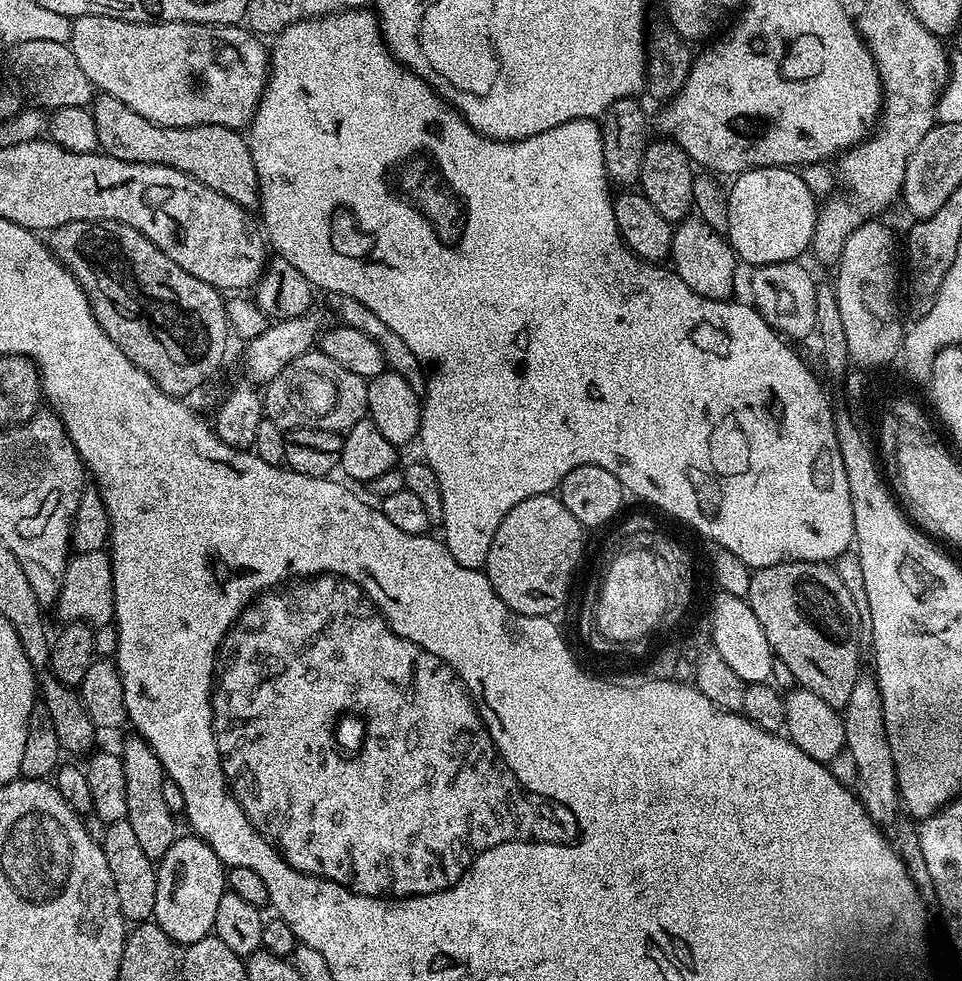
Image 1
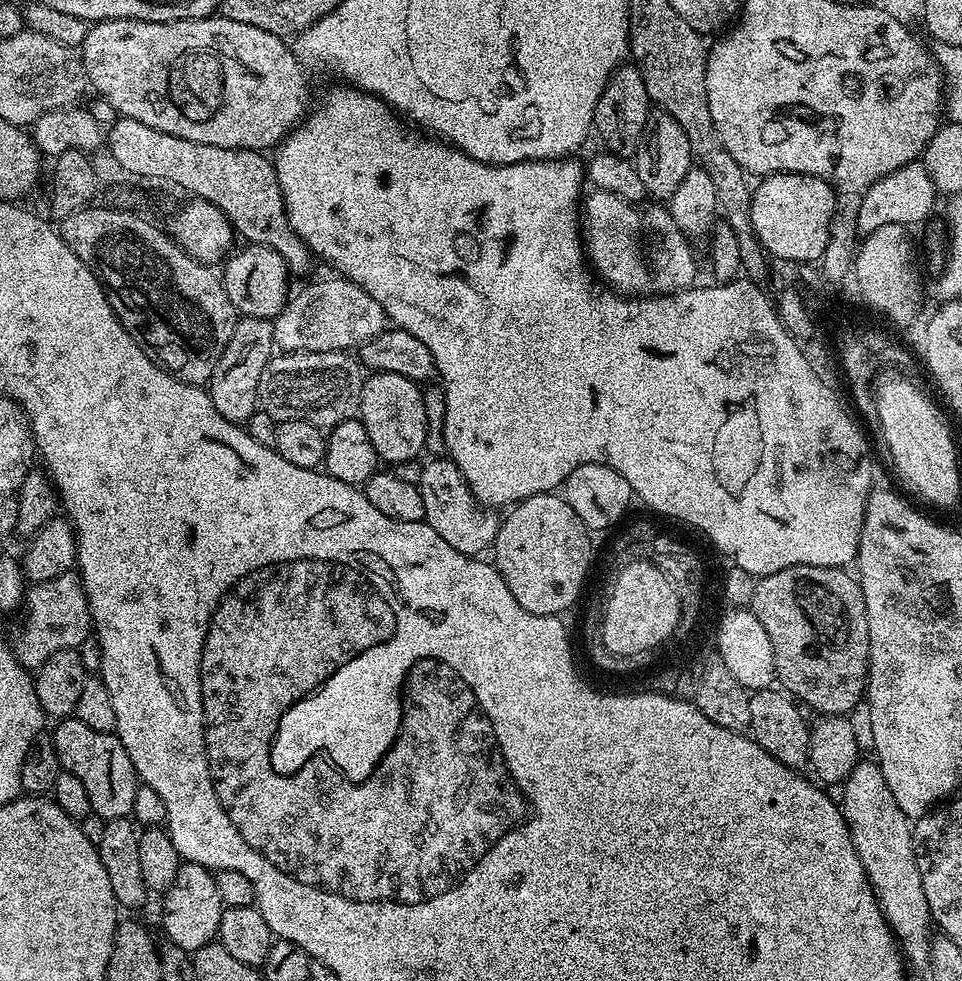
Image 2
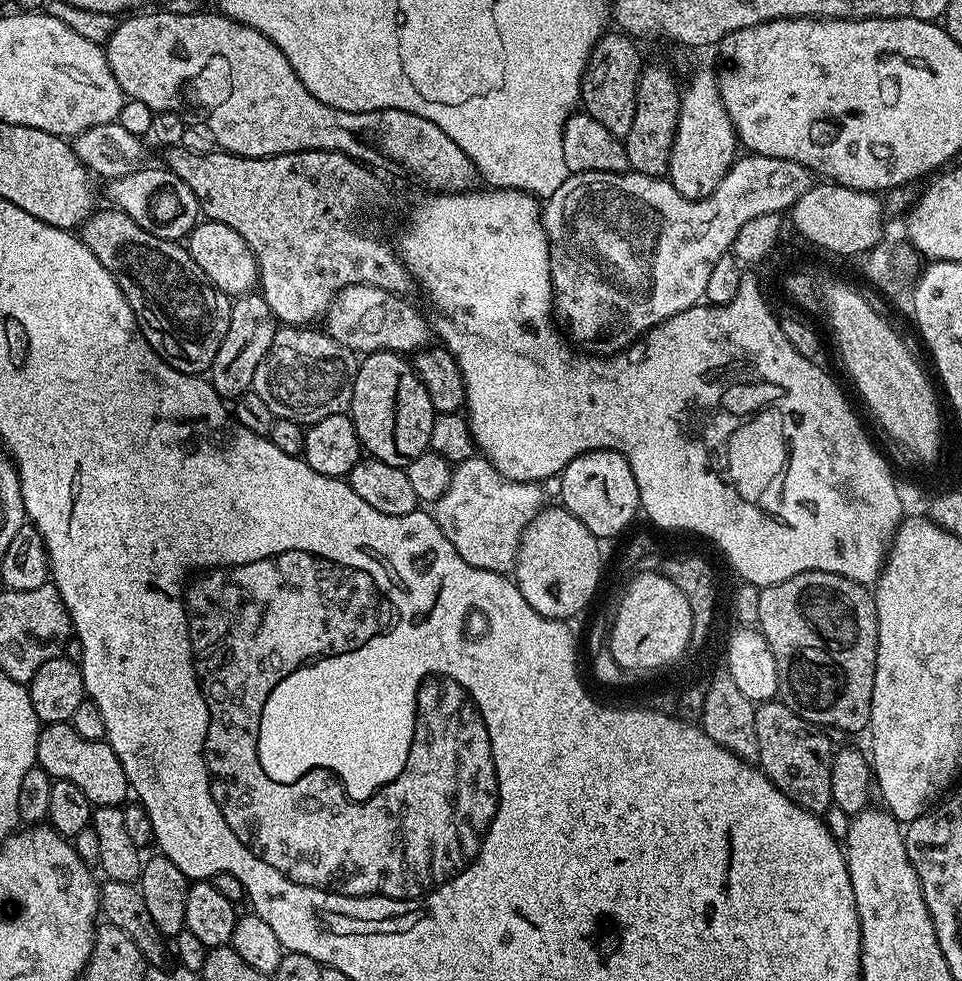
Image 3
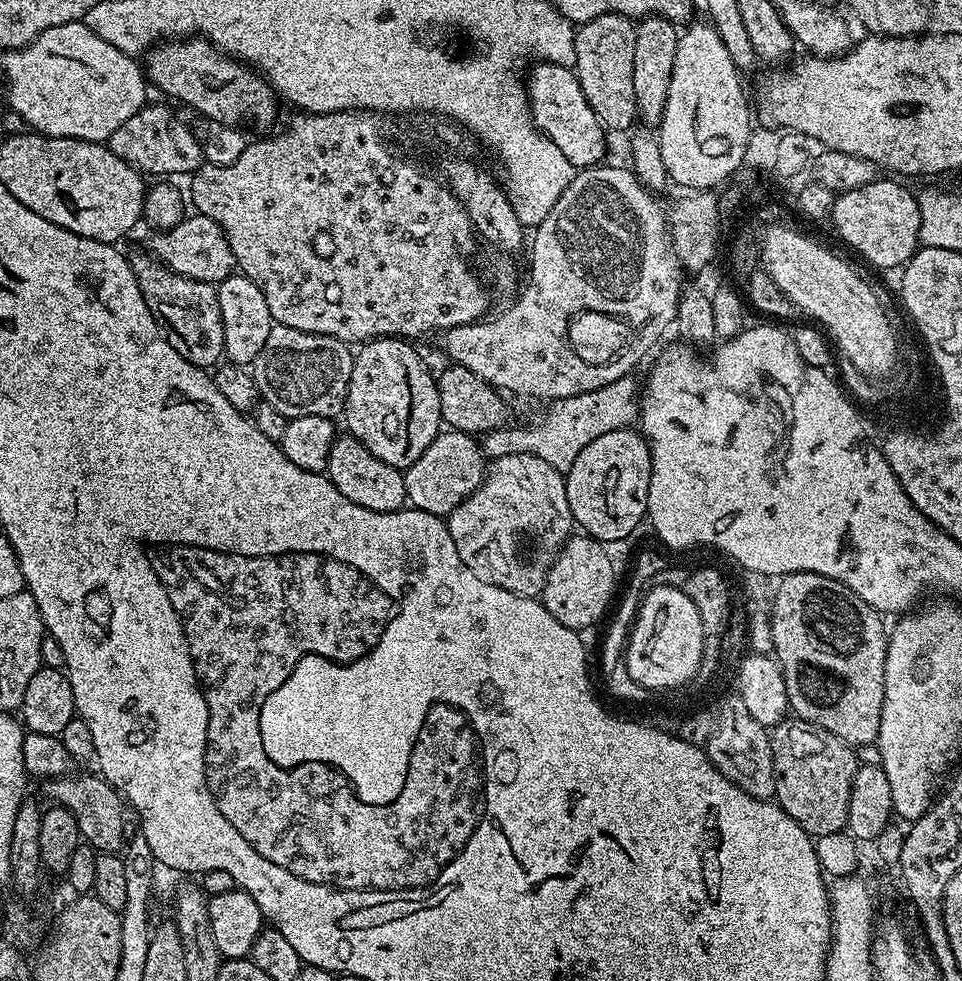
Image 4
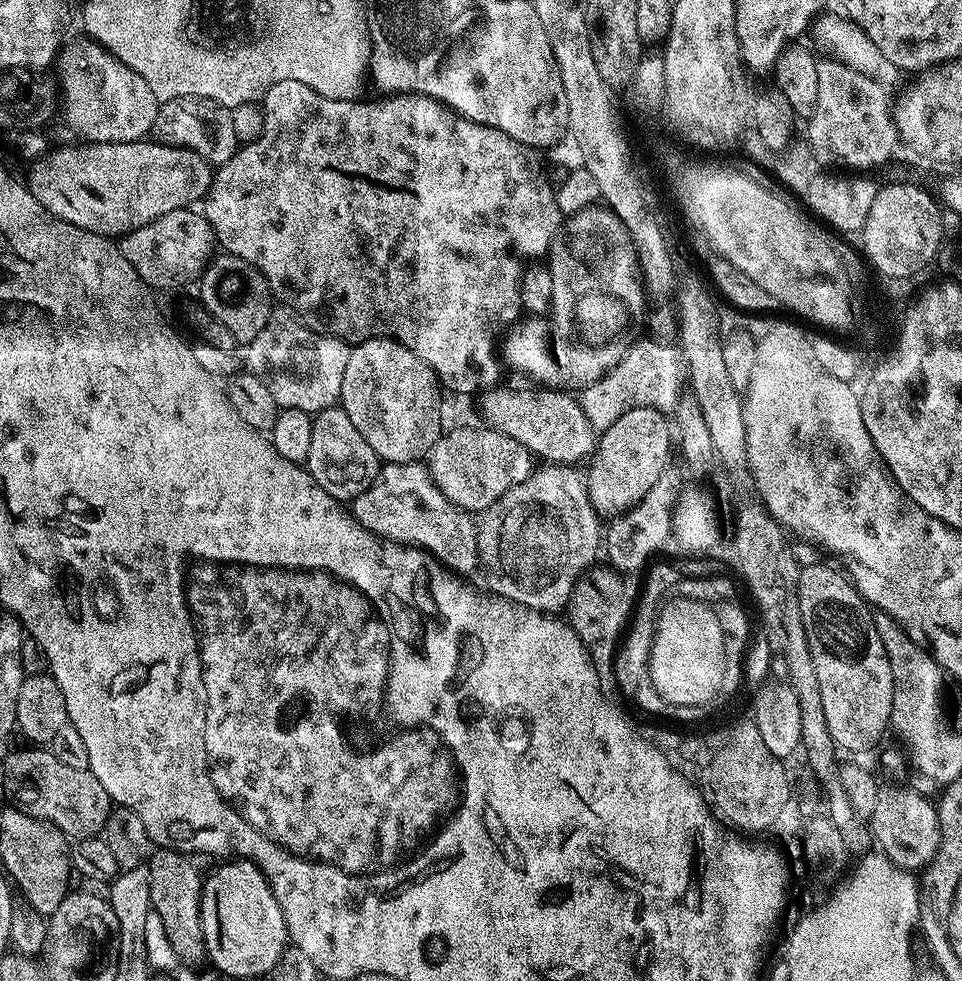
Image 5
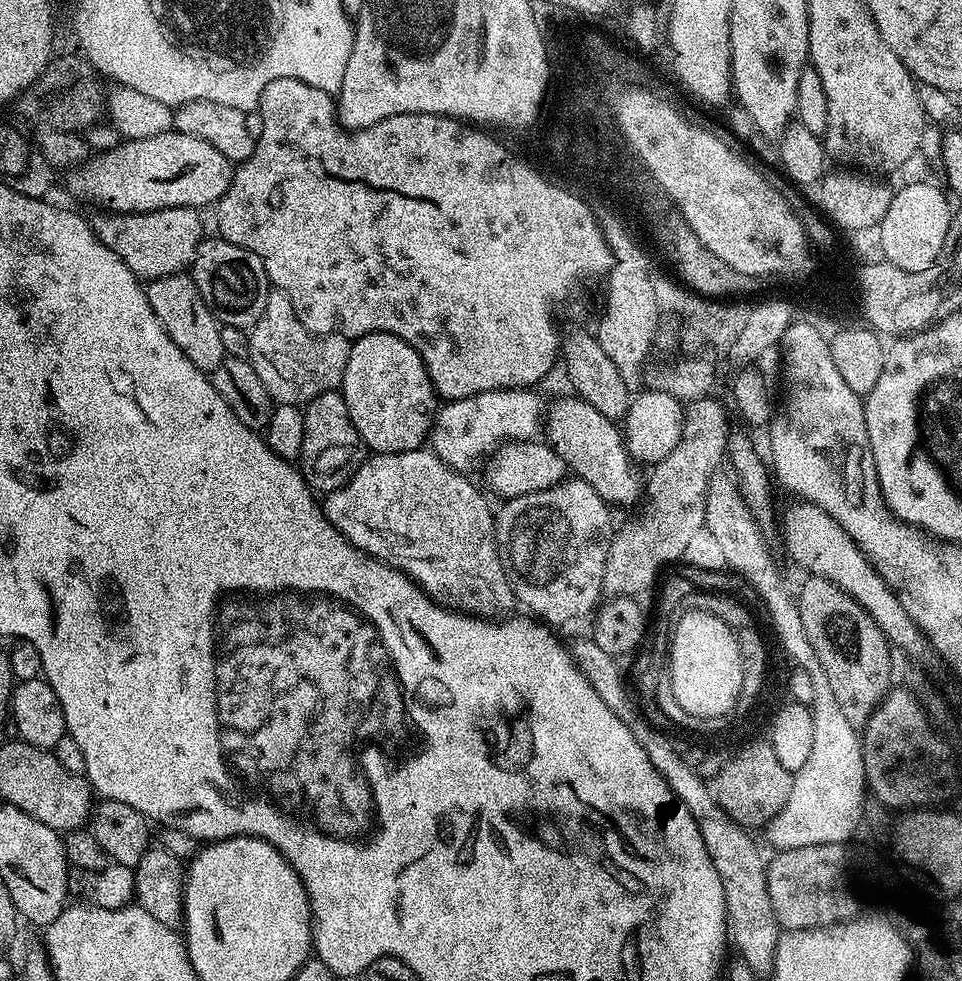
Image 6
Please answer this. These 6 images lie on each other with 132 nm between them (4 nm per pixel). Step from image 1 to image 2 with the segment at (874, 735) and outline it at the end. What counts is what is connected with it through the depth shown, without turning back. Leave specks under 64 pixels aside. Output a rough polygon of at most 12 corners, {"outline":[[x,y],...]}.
{"outline":[[875,759],[844,779],[842,811],[909,965],[927,965],[933,918],[913,821]]}

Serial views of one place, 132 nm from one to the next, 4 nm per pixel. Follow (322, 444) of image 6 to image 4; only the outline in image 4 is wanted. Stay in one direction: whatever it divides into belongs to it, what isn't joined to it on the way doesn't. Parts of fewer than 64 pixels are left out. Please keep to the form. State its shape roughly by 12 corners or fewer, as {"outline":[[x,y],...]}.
{"outline":[[351,434],[330,446],[326,475],[366,510],[398,512],[403,471]]}

